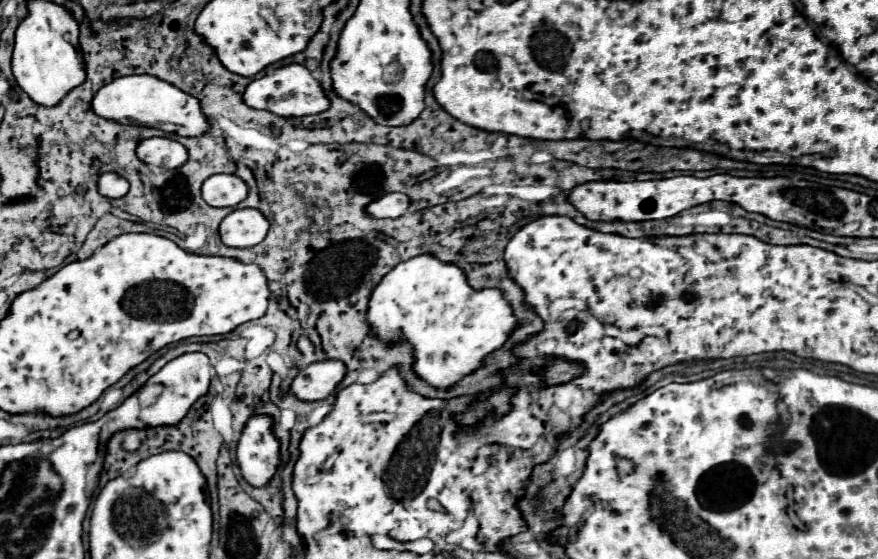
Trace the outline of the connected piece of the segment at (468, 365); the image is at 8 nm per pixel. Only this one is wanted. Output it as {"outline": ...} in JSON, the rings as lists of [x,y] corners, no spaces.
{"outline":[[[432,254],[414,256],[406,262],[400,262],[378,282],[368,302],[366,322],[370,324],[370,336],[386,344],[410,344],[414,350],[412,368],[416,376],[438,390],[450,390],[458,384],[458,380],[480,370],[484,366],[484,358],[502,348],[506,338],[510,338],[510,334],[518,328],[518,318],[500,288],[474,290],[460,266],[442,262]]]}

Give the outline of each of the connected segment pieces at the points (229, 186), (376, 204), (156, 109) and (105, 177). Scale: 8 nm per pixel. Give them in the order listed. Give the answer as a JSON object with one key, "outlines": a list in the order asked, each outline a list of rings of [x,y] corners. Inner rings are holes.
{"outlines":[[[[214,174],[202,184],[202,198],[214,208],[234,208],[248,194],[248,186],[234,174]]],[[[384,194],[364,208],[372,218],[398,218],[408,210],[406,194]]],[[[122,76],[112,80],[110,84],[102,86],[92,102],[90,108],[96,116],[114,120],[118,124],[132,124],[132,126],[148,126],[158,128],[164,132],[172,132],[178,136],[200,136],[208,130],[208,122],[200,112],[200,104],[194,96],[184,94],[176,86],[156,78],[156,76]]],[[[106,172],[98,178],[98,192],[106,198],[122,198],[128,192],[128,188],[128,182],[114,172]]]]}

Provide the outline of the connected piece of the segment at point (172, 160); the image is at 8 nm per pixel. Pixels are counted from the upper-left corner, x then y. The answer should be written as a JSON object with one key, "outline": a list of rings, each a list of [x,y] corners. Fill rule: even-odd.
{"outline":[[[146,138],[138,144],[136,156],[146,164],[178,168],[188,160],[186,148],[172,138]]]}

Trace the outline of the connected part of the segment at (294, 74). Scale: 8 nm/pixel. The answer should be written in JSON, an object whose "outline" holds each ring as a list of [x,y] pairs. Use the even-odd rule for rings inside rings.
{"outline":[[[288,64],[280,66],[262,78],[252,80],[244,90],[244,104],[256,110],[268,110],[281,117],[301,117],[315,115],[328,110],[328,98],[322,94],[320,82],[310,74],[308,68],[300,64]],[[284,112],[284,114],[280,114]]]}

